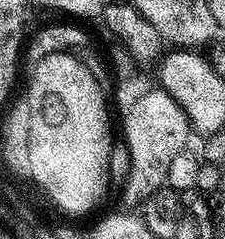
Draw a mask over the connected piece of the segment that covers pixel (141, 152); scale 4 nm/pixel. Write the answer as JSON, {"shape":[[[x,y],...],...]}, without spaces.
{"shape":[[[152,88],[146,95],[140,97],[132,108],[121,115],[124,145],[131,156],[131,170],[124,181],[126,188],[127,207],[138,208],[152,196],[161,186],[166,185],[168,168],[172,160],[187,149],[186,142],[192,135],[192,125],[189,115],[182,109],[180,103],[167,90]]]}

